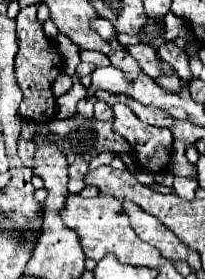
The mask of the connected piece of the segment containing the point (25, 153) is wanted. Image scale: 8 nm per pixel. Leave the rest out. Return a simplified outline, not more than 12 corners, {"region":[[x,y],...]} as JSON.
{"region":[[18,140],[18,156],[24,166],[34,168],[36,144]]}

